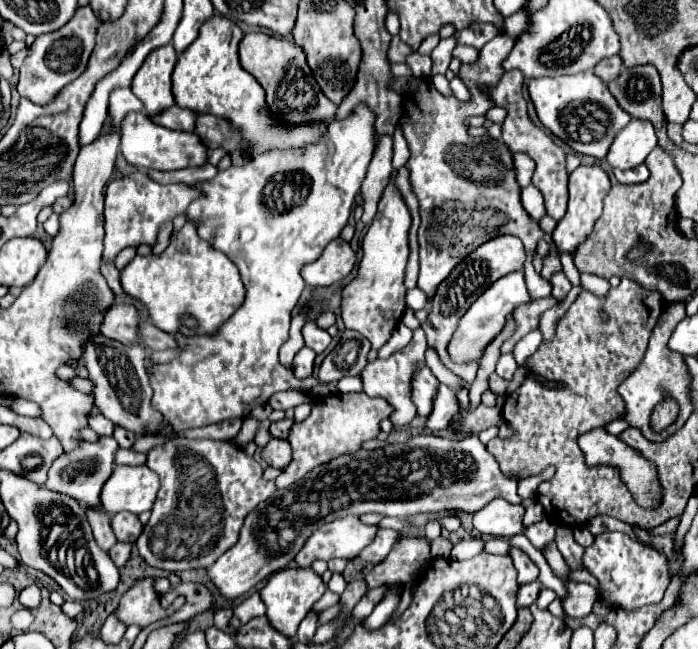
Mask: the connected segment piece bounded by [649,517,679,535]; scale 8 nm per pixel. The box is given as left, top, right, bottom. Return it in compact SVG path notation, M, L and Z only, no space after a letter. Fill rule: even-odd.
M671 517L667 523L651 529L649 533L651 533L651 535L673 535L675 529L677 529L677 525L679 525L679 517Z

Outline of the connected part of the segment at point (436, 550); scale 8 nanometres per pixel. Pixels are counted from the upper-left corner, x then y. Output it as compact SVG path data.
M439 536L433 540L430 544L430 555L431 558L443 557L449 558L453 544L443 537Z

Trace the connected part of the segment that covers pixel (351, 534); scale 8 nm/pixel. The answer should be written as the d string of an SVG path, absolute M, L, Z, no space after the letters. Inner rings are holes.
M347 515L341 519L335 519L327 525L323 525L317 533L313 533L295 561L299 567L309 567L315 559L329 561L333 557L343 557L343 559L353 559L357 553L373 541L377 533L377 527L363 525L359 517Z

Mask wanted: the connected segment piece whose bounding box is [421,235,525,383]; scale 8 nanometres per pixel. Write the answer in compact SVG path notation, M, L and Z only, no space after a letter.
M499 235L489 239L487 243L483 243L479 249L475 249L469 257L465 257L453 271L451 275L437 287L435 297L431 301L431 309L429 309L429 317L427 321L421 325L425 335L427 335L427 343L429 347L437 349L441 361L445 367L449 367L455 375L459 375L461 379L465 379L467 383L473 383L475 373L479 368L479 361L471 361L471 365L455 365L449 361L447 357L447 343L459 323L459 317L471 307L471 303L483 295L499 277L509 275L513 271L523 271L523 263L525 263L525 251L523 251L523 243L521 239L513 237L513 235Z

